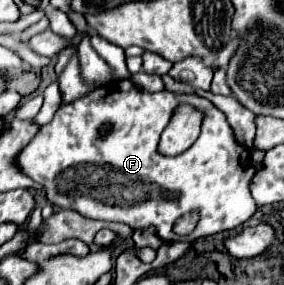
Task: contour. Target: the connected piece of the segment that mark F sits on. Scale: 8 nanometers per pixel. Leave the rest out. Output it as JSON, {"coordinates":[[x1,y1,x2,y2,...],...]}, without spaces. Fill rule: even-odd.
{"coordinates":[[113,80,95,88,91,94,63,104,53,120,45,124,35,138,21,150,17,156,19,168,37,184,43,186,47,200,59,208,71,208,79,214,93,220,121,222,131,228,155,228,157,236,165,242,169,240,197,240,201,236,211,236,217,232,233,230,247,222,257,210,255,200,249,192,249,182,257,168,249,158,249,150,235,140,235,134,221,110,217,110,209,100,195,94,175,94,169,90,163,92,143,92,131,80],[187,102,197,106,203,114,201,138,197,138,195,148,185,150,179,156,161,156,157,152,157,142,171,118,171,108],[111,124,111,130,101,136,101,126],[187,212,199,212,197,228,187,236,177,236,173,224,179,216]]}

